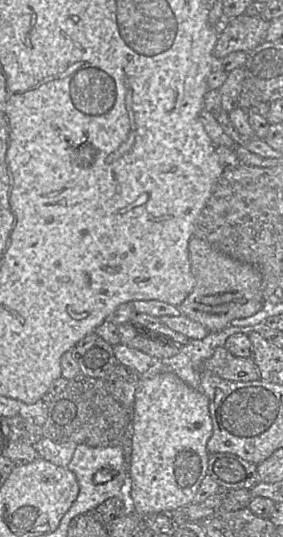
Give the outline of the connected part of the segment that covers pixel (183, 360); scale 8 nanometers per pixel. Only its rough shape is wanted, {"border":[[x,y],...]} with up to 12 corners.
{"border":[[229,325],[192,339],[147,372],[171,371],[199,389],[201,364],[226,339],[259,326]]}

